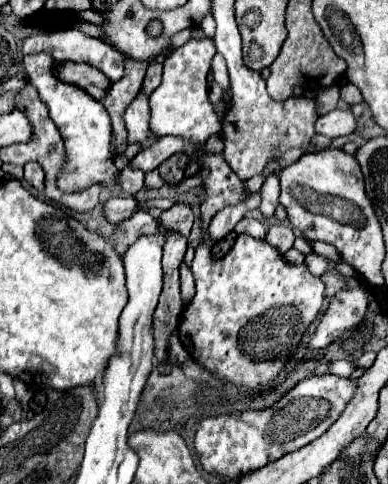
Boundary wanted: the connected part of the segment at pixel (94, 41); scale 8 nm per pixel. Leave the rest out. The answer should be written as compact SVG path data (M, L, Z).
M61 30L61 32L39 32L39 34L33 34L33 36L27 36L21 44L21 54L27 56L27 54L39 54L39 52L49 52L57 62L67 62L67 60L73 60L73 62L85 62L89 66L95 66L99 68L111 82L119 80L121 78L121 72L123 72L123 56L113 48L109 46L107 42L99 40L99 38L91 38L79 30Z

